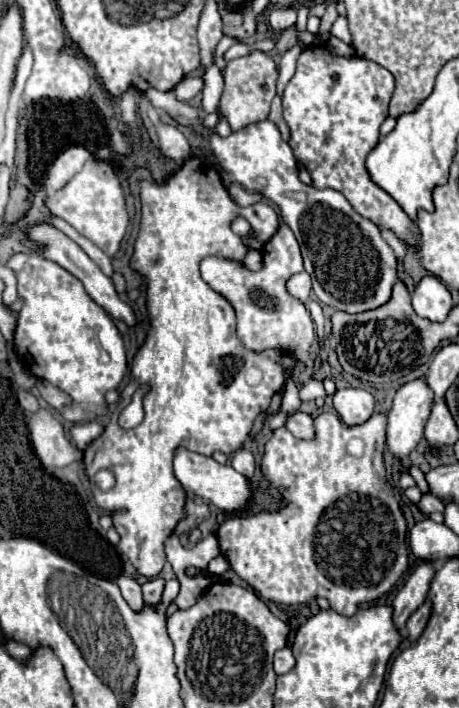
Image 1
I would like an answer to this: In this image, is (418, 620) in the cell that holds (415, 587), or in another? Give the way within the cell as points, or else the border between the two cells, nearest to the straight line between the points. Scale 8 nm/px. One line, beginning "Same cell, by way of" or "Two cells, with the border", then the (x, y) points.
Two cells, with the border (406, 630), (406, 624), (409, 620), (409, 617), (421, 605), (423, 605), (424, 602), (427, 601)

